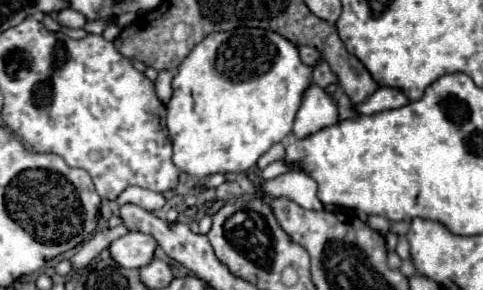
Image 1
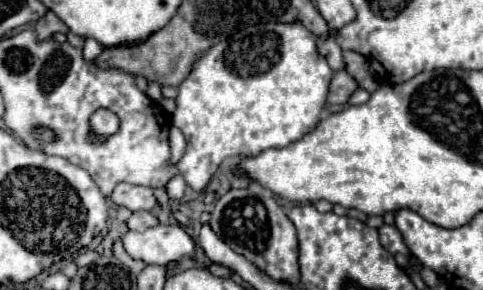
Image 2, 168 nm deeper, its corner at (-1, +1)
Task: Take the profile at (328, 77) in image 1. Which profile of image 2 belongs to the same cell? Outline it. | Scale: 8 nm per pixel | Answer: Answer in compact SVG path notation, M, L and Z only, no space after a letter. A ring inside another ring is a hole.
M339 70L333 74L331 88L329 88L329 104L347 104L353 92L357 92L359 86L353 80L353 76L347 70Z

